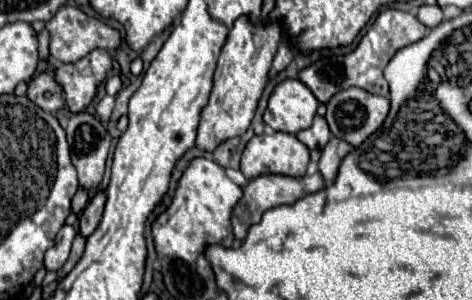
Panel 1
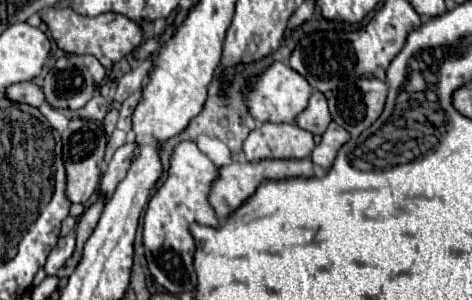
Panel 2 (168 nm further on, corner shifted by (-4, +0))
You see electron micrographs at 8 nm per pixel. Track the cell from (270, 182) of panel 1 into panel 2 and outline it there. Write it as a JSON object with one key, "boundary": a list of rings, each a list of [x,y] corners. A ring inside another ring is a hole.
{"boundary":[[[234,157],[234,163],[228,167],[220,167],[220,177],[216,181],[216,185],[212,187],[210,193],[210,205],[214,207],[216,215],[220,221],[226,221],[238,207],[242,207],[258,189],[260,183],[264,181],[278,181],[278,179],[292,179],[292,177],[314,177],[314,169],[312,169],[312,161],[304,159],[304,161],[258,161],[258,163],[248,163],[248,161],[240,161]]]}

